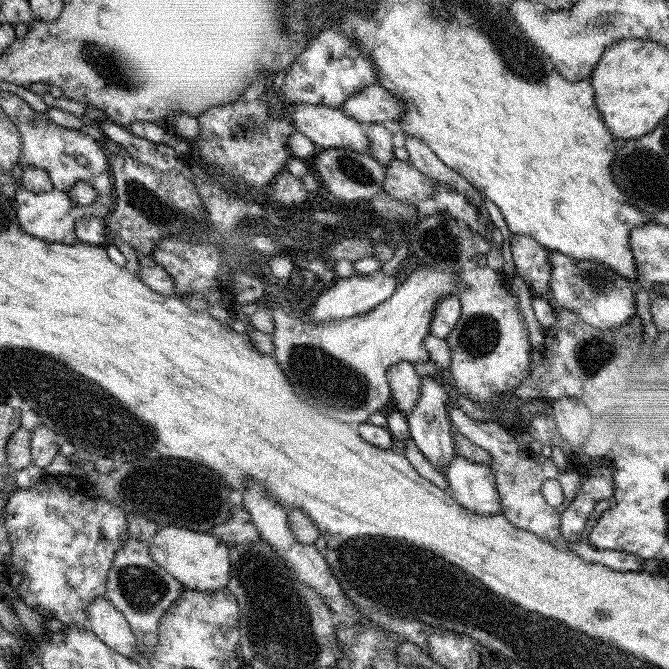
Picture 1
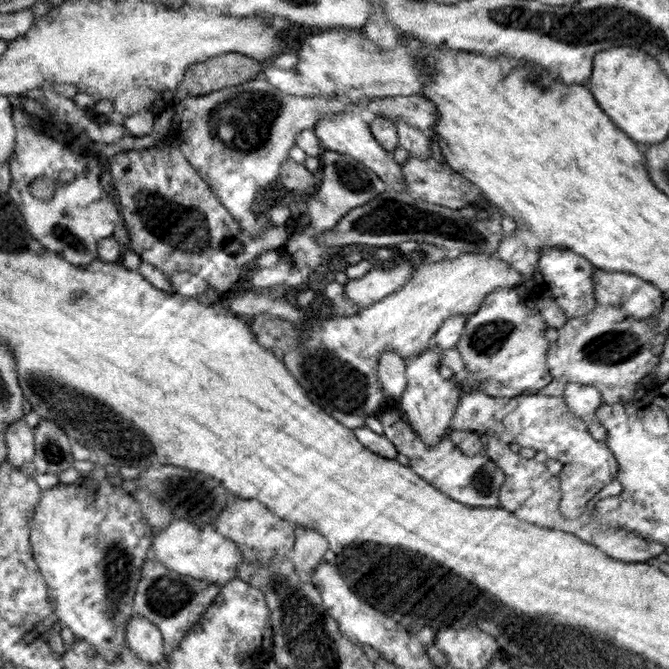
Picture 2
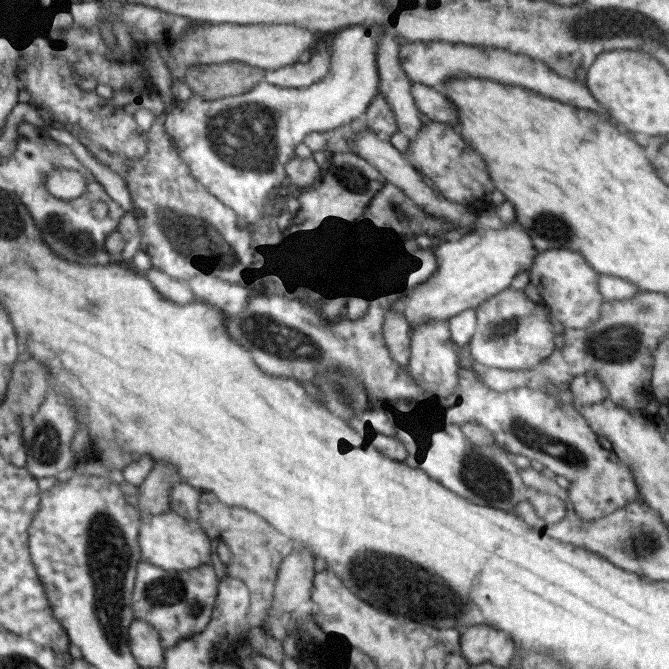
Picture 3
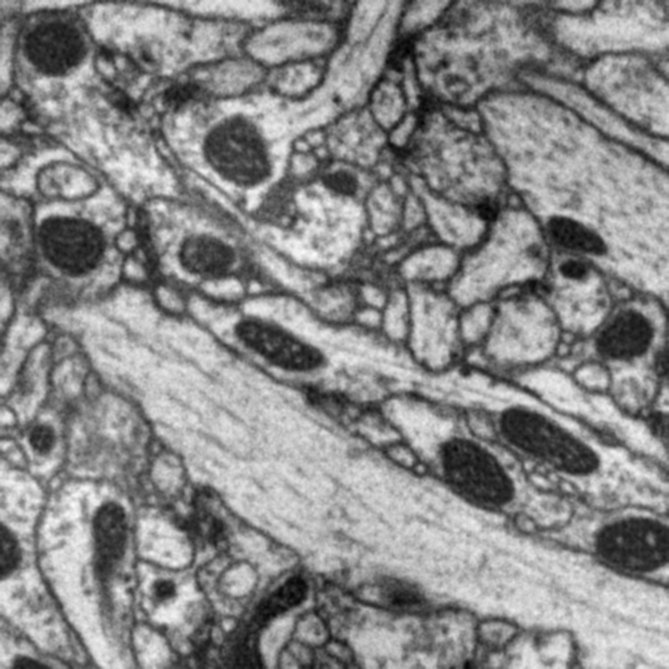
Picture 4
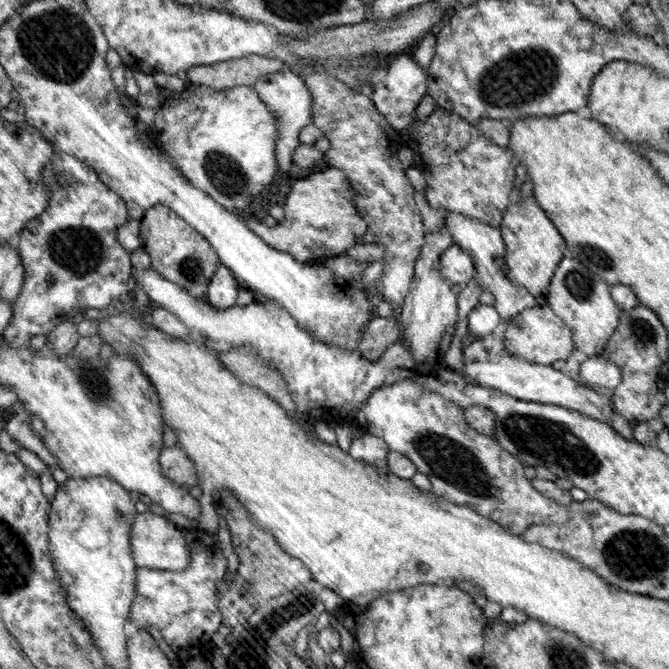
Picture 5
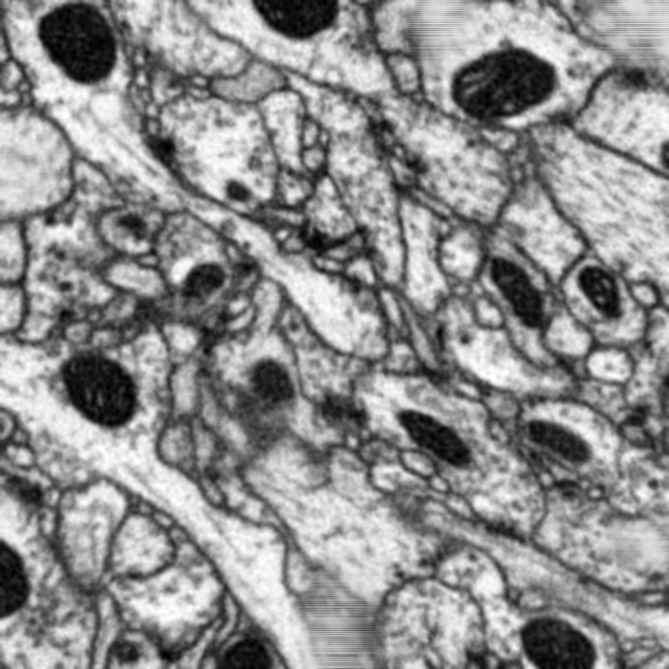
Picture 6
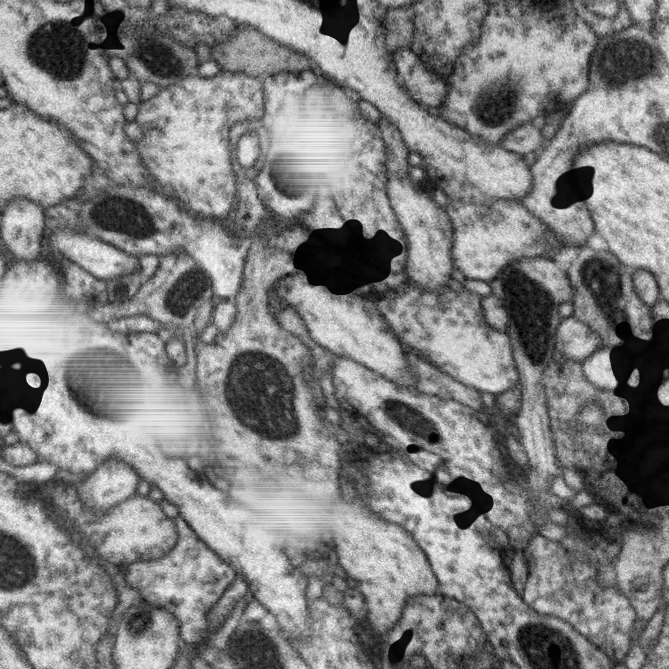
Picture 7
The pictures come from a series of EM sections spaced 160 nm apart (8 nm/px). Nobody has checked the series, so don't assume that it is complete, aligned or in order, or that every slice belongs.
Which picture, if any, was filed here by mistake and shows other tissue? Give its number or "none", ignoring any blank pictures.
none

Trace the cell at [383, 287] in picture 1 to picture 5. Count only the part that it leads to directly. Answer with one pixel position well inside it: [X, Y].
[457, 266]

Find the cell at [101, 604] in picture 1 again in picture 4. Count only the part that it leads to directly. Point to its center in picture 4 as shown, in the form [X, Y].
[152, 648]

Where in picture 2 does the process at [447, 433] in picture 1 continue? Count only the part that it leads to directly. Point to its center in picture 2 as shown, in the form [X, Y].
[430, 404]

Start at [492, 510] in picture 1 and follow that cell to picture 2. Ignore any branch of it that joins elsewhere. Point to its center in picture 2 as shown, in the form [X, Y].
[474, 480]

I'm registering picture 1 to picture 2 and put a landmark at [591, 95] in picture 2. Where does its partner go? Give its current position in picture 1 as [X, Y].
[592, 95]

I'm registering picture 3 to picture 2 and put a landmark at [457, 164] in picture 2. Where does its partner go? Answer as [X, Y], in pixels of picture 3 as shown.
[452, 155]

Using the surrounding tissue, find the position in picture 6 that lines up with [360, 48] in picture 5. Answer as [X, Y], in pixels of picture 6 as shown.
[346, 51]

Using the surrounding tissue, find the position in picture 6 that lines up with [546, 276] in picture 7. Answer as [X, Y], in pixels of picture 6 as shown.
[550, 281]

